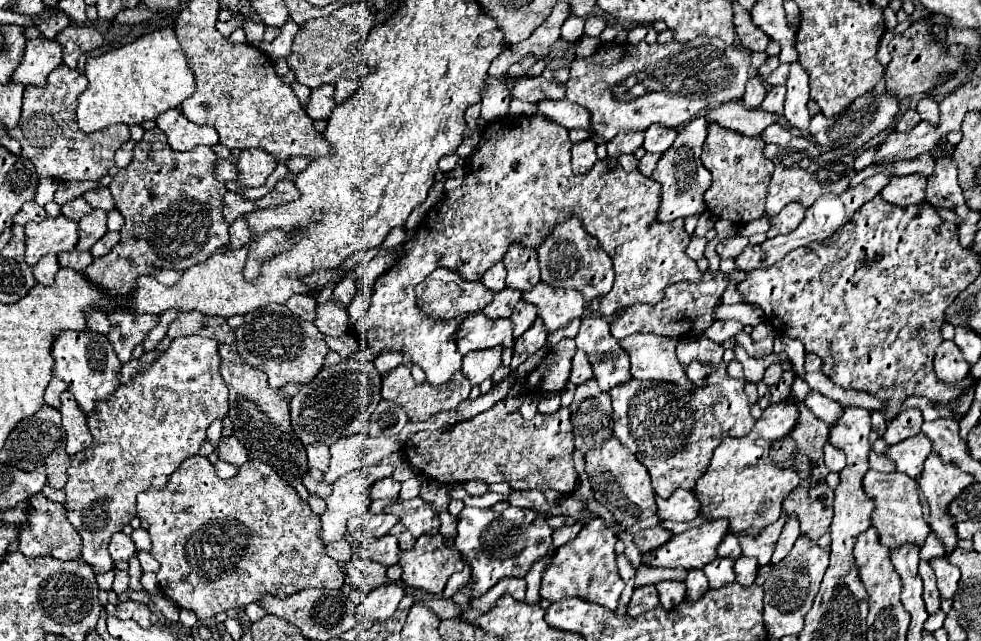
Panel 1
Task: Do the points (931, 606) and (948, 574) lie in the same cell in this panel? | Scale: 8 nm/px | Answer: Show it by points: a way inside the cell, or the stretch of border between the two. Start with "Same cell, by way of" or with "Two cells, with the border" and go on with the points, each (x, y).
Two cells, with the border (930, 561), (931, 568), (933, 569), (933, 572), (936, 576), (936, 585), (939, 589), (942, 599)

